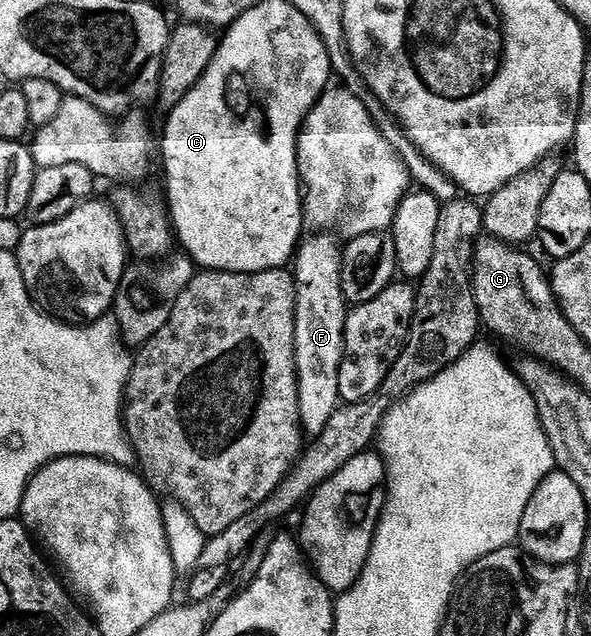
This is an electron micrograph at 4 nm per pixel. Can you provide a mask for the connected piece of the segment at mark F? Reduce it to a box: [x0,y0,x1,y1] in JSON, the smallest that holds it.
[292,234,348,402]

